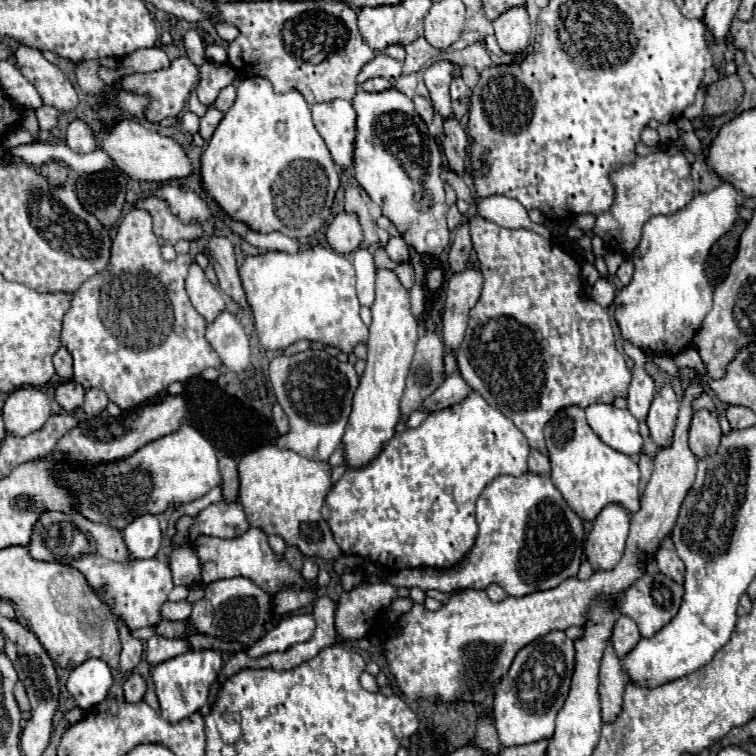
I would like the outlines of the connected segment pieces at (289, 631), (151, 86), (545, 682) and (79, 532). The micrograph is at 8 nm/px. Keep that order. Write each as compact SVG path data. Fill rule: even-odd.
M300 613L300 615L286 617L286 619L282 619L280 625L276 625L272 631L268 631L260 641L256 641L248 649L248 655L260 657L260 655L274 653L274 651L286 651L288 647L292 647L296 643L310 641L314 627L316 627L316 623L314 623L312 613Z
M178 57L172 61L172 65L164 71L152 71L152 73L132 73L132 75L126 75L118 87L124 87L124 89L130 89L130 91L136 91L136 93L148 93L150 95L150 107L146 109L146 117L148 121L154 121L154 123L160 123L164 117L168 117L170 113L168 111L182 111L184 105L186 105L186 99L188 99L188 93L190 89L198 83L200 79L200 73L198 73L198 67L188 59L188 57Z
M552 631L518 651L510 671L494 695L494 723L504 747L550 739L556 713L562 709L574 673L574 641L564 631Z
M42 513L40 521L36 521L36 529L32 529L28 553L40 561L68 563L80 569L96 591L104 587L102 599L108 601L112 613L122 617L132 631L160 623L160 607L172 591L170 567L158 559L130 561L120 531L92 523L80 513Z

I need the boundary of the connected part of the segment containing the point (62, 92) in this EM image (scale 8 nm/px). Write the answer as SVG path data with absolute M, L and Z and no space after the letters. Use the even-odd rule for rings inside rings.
M20 45L16 51L16 67L36 87L46 105L60 111L72 111L78 105L78 95L68 77L60 67L44 59L40 49Z

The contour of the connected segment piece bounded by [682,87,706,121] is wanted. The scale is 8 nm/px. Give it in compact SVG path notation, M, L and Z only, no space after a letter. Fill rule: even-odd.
M700 87L700 91L696 93L696 99L694 99L694 103L692 103L692 105L690 105L688 109L684 109L684 113L682 113L682 115L684 115L686 119L694 121L694 119L696 119L696 117L698 117L700 113L702 113L702 105L704 105L704 95L706 95L704 91L706 91L706 89L704 89L704 87Z

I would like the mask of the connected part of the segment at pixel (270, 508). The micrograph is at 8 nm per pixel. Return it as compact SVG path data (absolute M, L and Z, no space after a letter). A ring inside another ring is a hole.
M266 445L246 453L238 461L238 479L238 503L242 505L250 527L258 527L266 535L282 537L286 545L298 547L304 557L338 559L342 555L328 523L320 515L330 491L330 467L326 463L310 461L290 449L280 451L276 445Z

